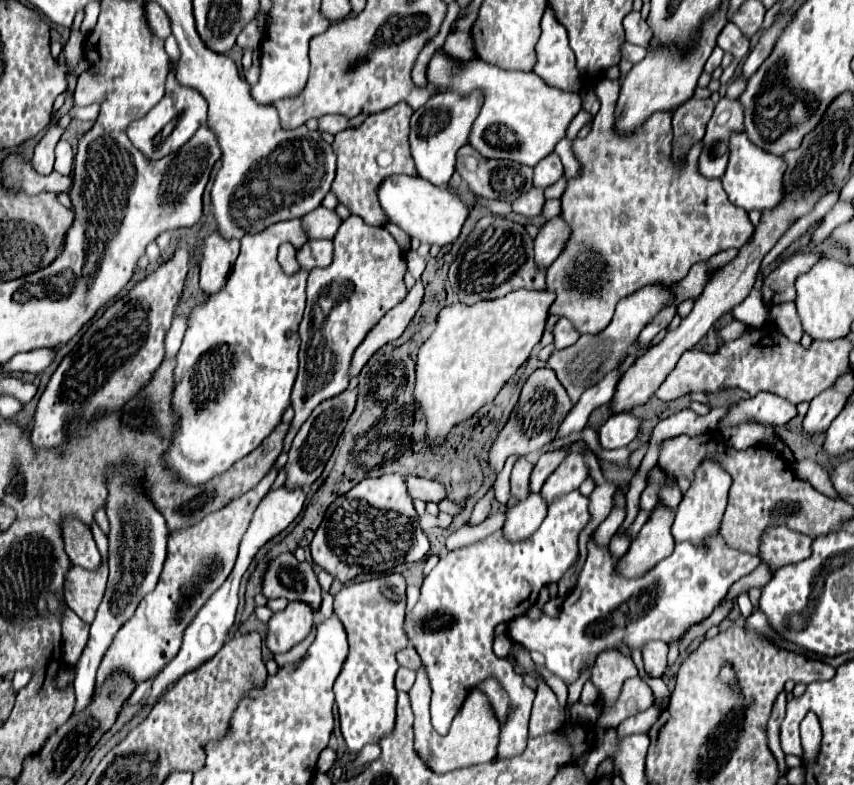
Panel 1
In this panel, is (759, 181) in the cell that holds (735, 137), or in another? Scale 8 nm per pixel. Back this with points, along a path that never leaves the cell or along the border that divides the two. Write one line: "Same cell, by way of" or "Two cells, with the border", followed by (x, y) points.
Same cell, by way of (767, 173)

